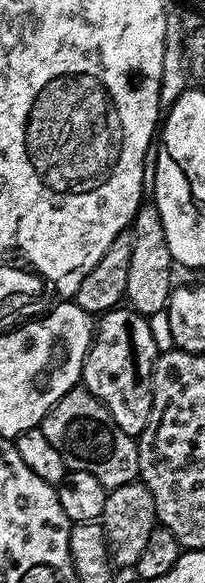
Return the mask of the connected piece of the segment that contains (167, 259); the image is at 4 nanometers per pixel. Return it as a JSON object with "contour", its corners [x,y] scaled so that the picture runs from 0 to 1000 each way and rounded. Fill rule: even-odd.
{"contour":[[[688,346],[659,372],[644,374],[634,395],[644,425],[634,427],[634,470],[615,475],[615,520],[649,533],[732,544],[815,528],[820,506],[849,491],[839,480],[849,446],[829,434],[829,420],[810,420],[810,393],[790,393],[790,372],[771,365],[756,346]]]}

